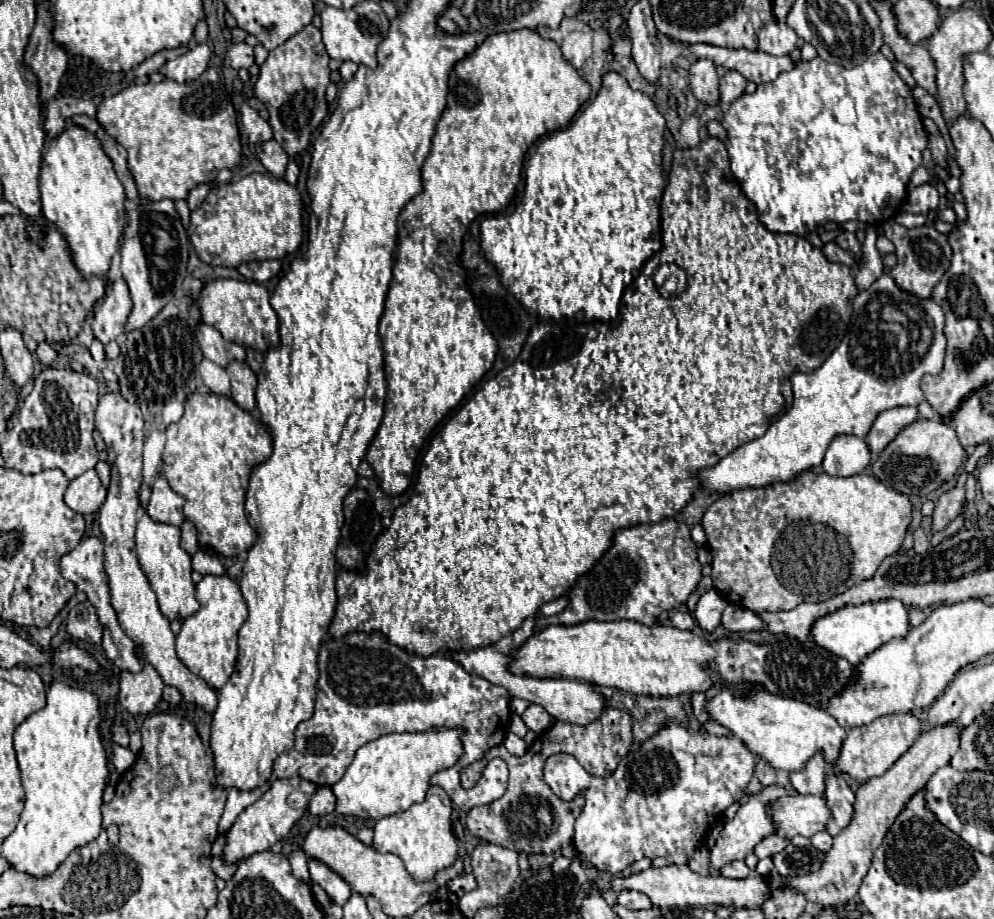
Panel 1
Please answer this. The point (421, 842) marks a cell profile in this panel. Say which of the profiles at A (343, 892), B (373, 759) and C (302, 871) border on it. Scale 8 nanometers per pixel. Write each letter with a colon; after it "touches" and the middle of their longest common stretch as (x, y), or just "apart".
A: apart
B: touches (406, 808)
C: apart

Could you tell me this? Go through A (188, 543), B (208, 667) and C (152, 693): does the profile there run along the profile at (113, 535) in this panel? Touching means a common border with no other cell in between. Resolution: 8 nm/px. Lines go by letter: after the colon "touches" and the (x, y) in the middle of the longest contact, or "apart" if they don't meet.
A: apart
B: touches (190, 669)
C: touches (154, 669)

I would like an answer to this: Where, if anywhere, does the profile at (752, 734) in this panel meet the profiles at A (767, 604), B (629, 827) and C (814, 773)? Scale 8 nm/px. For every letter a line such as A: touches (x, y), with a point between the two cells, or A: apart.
A: apart
B: touches (745, 745)
C: touches (810, 760)

